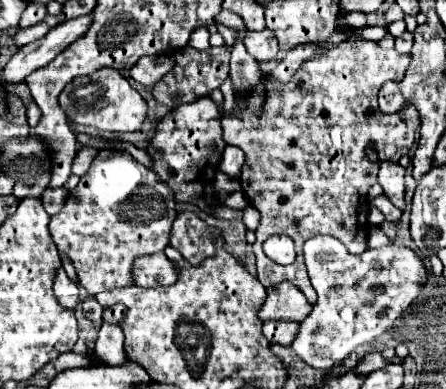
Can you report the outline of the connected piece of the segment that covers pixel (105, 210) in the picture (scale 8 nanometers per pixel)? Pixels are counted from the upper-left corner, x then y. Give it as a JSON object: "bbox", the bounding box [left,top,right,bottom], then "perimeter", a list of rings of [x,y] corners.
{"bbox":[50,172,176,296],"perimeter":[[[90,172],[80,178],[80,184],[68,192],[64,208],[50,218],[50,234],[60,254],[68,256],[70,262],[76,268],[80,286],[84,286],[92,296],[104,290],[116,290],[134,286],[132,284],[132,262],[138,256],[162,252],[170,242],[170,228],[176,218],[176,202],[174,192],[164,182],[154,180],[152,184],[140,184],[134,190],[134,196],[110,196],[106,202],[102,202],[102,196],[90,196]]]}

